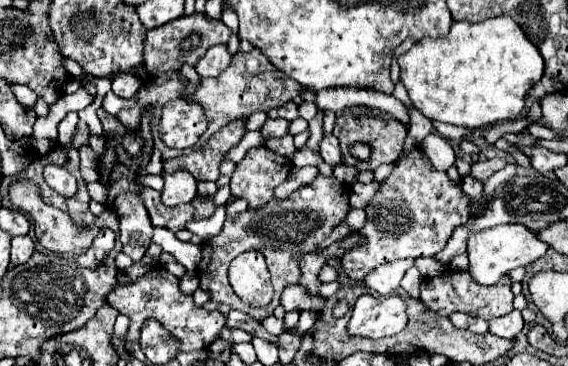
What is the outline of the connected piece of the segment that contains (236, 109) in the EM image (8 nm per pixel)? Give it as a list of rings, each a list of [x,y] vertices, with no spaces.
[[[251,51],[251,53],[237,53],[231,59],[231,65],[213,79],[201,79],[201,85],[197,87],[197,91],[191,95],[191,99],[195,103],[199,103],[203,107],[203,113],[207,117],[207,129],[205,133],[199,137],[199,141],[189,147],[189,149],[169,149],[163,145],[163,141],[157,137],[153,139],[153,145],[161,151],[163,159],[171,159],[171,157],[181,157],[187,151],[197,151],[203,147],[203,143],[207,143],[207,139],[219,131],[221,127],[225,127],[227,123],[235,121],[235,119],[245,119],[255,111],[269,111],[275,109],[287,101],[291,101],[293,97],[297,97],[301,91],[299,83],[295,83],[291,77],[283,75],[279,69],[275,69],[269,59],[261,53],[261,51]]]

